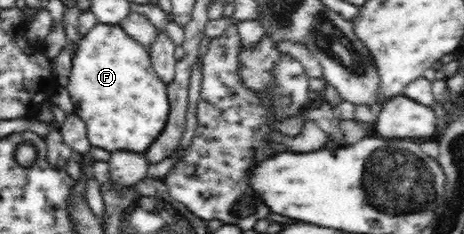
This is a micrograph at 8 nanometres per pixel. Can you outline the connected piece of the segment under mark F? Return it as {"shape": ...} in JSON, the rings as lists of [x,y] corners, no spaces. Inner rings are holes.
{"shape":[[[98,22],[79,40],[74,50],[66,89],[75,105],[74,115],[85,122],[91,146],[105,149],[110,153],[115,151],[145,153],[153,145],[153,141],[161,135],[169,115],[167,87],[153,69],[148,48],[131,38],[119,24]]]}

